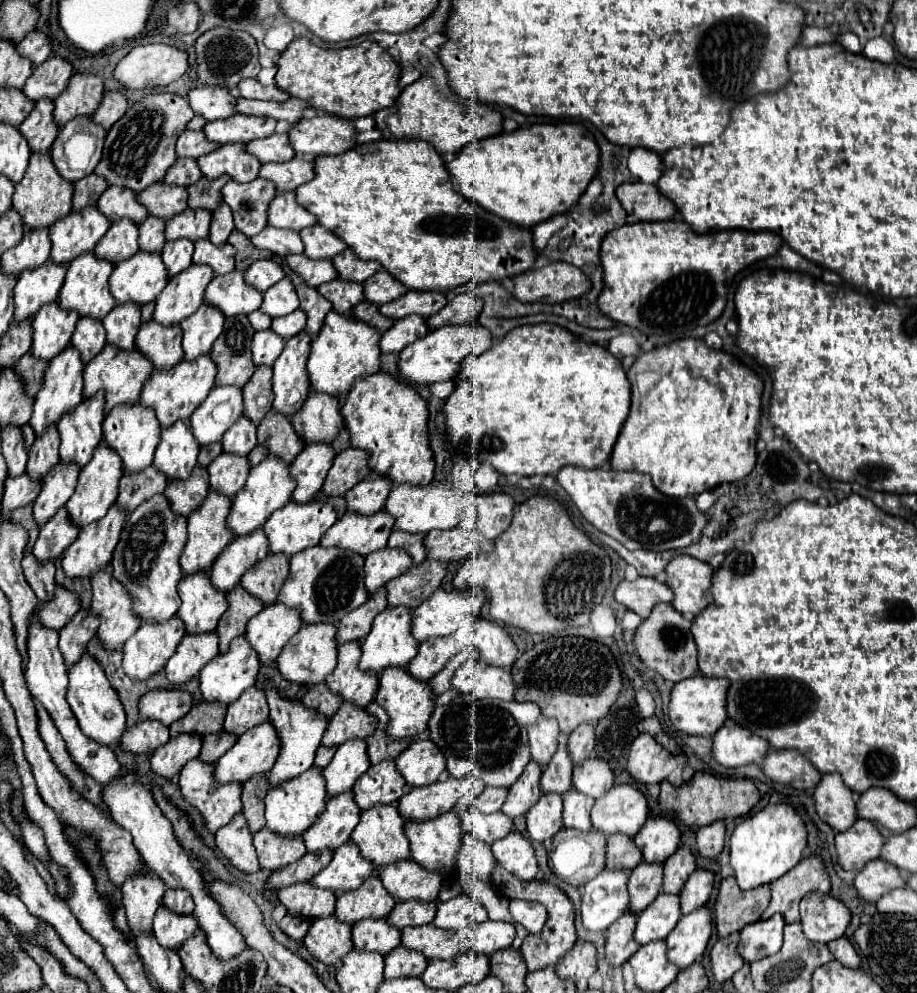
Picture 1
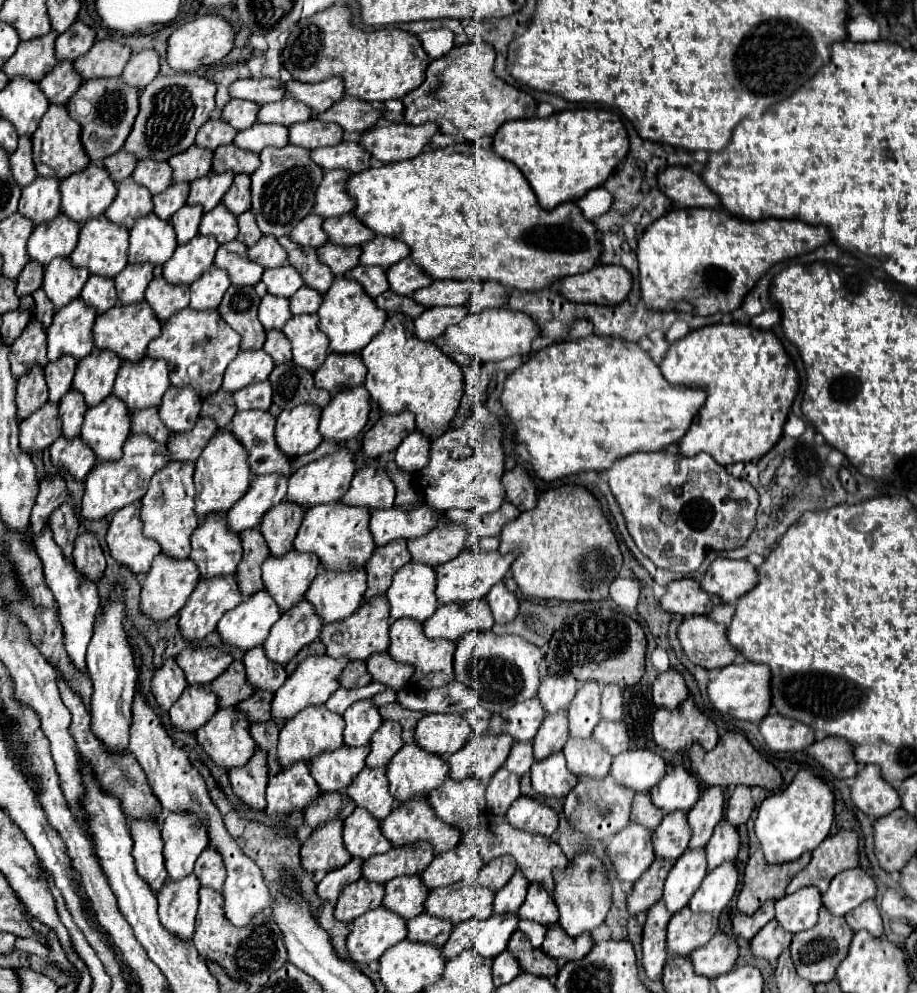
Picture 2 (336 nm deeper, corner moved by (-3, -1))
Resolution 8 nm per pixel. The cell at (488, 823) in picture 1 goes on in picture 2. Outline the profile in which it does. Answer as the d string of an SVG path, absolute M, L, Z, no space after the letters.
M500 767L488 783L486 805L492 813L506 813L508 807L520 797L520 777Z

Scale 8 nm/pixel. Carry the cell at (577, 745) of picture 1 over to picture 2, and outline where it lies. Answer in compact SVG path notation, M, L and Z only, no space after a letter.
M606 685L602 691L602 719L620 719L624 707L622 687L620 685Z

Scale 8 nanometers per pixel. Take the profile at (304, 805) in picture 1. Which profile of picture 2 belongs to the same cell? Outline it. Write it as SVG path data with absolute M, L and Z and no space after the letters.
M310 705L292 719L286 721L286 725L280 729L280 743L278 743L278 757L282 767L288 767L290 763L298 759L312 759L324 749L342 747L342 731L344 731L344 719L338 713L332 713L326 705Z

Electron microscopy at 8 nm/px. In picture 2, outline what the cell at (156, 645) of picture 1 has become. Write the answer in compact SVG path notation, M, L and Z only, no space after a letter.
M158 553L154 557L150 571L146 573L146 577L142 581L142 611L144 611L144 615L148 615L154 621L170 619L186 605L186 599L190 597L190 593L198 585L198 579L200 579L198 567L190 557L188 559L174 559L164 553Z

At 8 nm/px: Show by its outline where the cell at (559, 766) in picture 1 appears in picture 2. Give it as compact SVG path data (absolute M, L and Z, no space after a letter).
M596 681L580 683L576 697L568 707L570 737L590 737L600 721L600 695L602 689Z

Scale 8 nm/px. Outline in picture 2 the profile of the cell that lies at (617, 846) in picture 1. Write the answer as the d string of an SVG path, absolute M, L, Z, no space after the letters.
M648 791L636 793L634 803L632 803L632 815L630 815L630 821L634 821L634 823L642 823L642 825L646 825L646 827L650 827L650 829L656 829L658 823L662 821L662 817L664 817L664 813L652 803Z

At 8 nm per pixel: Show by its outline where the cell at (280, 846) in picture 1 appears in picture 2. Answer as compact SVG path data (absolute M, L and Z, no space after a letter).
M296 761L270 779L266 791L266 813L276 817L290 811L304 811L306 805L318 795L320 789L310 775L308 763Z

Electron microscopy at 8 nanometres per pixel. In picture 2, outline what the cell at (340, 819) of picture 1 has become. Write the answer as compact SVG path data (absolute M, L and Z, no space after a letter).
M342 745L334 751L322 751L310 759L310 771L320 787L320 791L344 791L364 769L364 759L370 751L370 745L348 747Z

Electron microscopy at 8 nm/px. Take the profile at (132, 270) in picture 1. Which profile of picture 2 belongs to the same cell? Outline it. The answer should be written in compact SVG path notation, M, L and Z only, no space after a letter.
M154 213L140 217L134 227L130 229L130 263L144 263L150 261L152 265L166 263L174 249L176 233L170 221L158 219Z

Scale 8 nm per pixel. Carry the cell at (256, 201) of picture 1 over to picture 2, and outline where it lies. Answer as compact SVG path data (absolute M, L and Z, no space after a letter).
M298 145L266 147L260 153L260 167L252 173L252 213L262 233L276 237L290 233L314 209L314 195L322 177L324 169L312 161L310 149Z

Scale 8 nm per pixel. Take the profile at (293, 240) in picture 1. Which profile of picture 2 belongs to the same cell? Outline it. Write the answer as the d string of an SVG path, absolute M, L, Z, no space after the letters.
M310 213L310 215L306 215L306 219L302 219L294 227L294 231L290 233L290 239L294 239L300 245L320 247L320 245L324 245L328 241L328 235L322 229L322 223L324 223L324 217Z

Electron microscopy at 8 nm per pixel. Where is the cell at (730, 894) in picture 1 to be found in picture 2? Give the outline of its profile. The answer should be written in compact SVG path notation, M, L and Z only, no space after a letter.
M758 849L746 865L744 885L738 895L738 911L752 915L766 899L782 899L792 877L798 871L802 871L810 863L810 859L812 853L808 851L790 863L782 863L782 865L768 863L768 873L766 873L766 859Z

